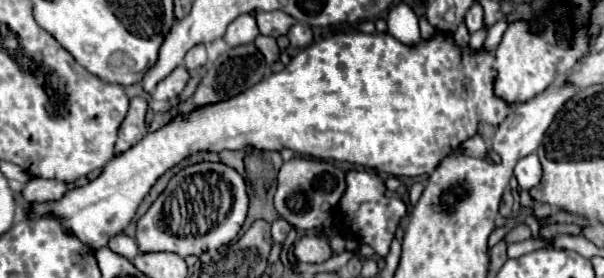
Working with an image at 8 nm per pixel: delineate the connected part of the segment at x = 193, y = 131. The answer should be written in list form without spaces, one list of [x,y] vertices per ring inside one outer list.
[[[436,31],[432,39],[420,39],[420,43],[416,45],[404,45],[400,43],[398,39],[394,39],[390,33],[338,33],[338,35],[332,35],[328,39],[322,39],[318,43],[312,43],[308,45],[306,49],[302,49],[296,57],[292,57],[292,61],[280,71],[280,73],[272,73],[270,77],[264,77],[260,83],[256,83],[256,87],[250,87],[248,91],[228,99],[228,101],[222,101],[218,105],[208,105],[208,107],[202,107],[202,109],[196,109],[188,115],[182,115],[182,117],[176,117],[172,123],[168,123],[166,127],[154,131],[154,133],[148,133],[142,141],[138,141],[134,147],[130,147],[126,153],[120,153],[118,157],[114,157],[110,163],[106,163],[102,175],[94,181],[90,181],[86,187],[76,187],[72,191],[68,191],[60,201],[52,201],[52,203],[32,203],[32,213],[30,217],[36,219],[36,217],[46,217],[48,213],[54,213],[60,217],[62,225],[66,231],[74,233],[76,237],[80,237],[88,247],[92,249],[98,249],[98,247],[104,247],[108,245],[108,241],[124,231],[124,227],[130,223],[130,219],[134,217],[138,205],[142,203],[142,199],[146,197],[146,193],[150,191],[150,187],[156,183],[156,179],[166,171],[170,169],[172,165],[180,163],[184,157],[188,157],[190,153],[196,153],[196,151],[222,151],[222,149],[242,149],[246,145],[254,145],[256,149],[264,149],[264,151],[282,151],[284,147],[296,151],[296,153],[302,153],[302,155],[310,155],[314,159],[334,159],[334,161],[346,161],[346,163],[352,163],[352,165],[360,165],[360,167],[368,167],[368,169],[376,169],[376,171],[382,171],[386,175],[392,175],[392,177],[418,177],[418,175],[426,175],[426,173],[432,173],[444,157],[448,157],[452,151],[458,151],[462,149],[462,143],[474,135],[478,135],[480,131],[480,125],[486,123],[488,127],[498,127],[506,117],[508,113],[512,111],[512,105],[510,103],[504,103],[504,99],[496,97],[494,93],[494,81],[496,81],[496,55],[494,51],[486,51],[484,47],[482,49],[470,49],[468,45],[464,47],[458,47],[452,33],[440,33]]]

